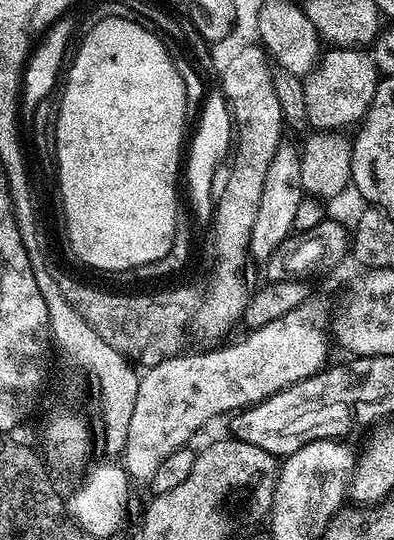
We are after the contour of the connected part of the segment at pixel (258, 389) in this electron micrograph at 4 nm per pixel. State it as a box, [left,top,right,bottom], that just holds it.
[121,313,329,481]

